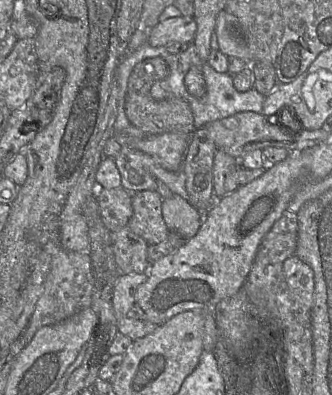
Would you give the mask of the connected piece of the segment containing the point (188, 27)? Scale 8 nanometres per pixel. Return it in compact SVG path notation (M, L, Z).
M178 16L160 21L152 30L147 43L165 47L170 42L192 43L197 31L193 17Z

